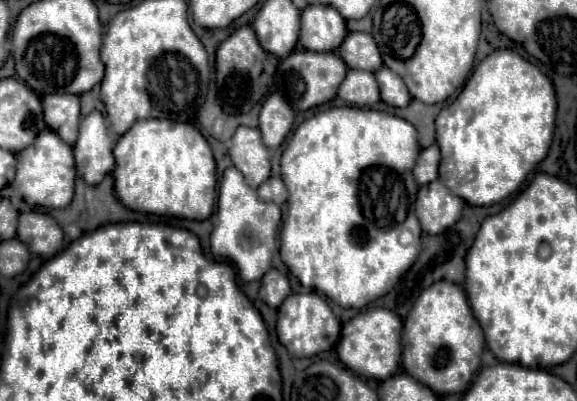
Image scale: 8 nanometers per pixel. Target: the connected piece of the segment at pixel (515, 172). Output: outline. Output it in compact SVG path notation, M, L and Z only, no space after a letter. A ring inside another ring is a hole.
M498 49L498 51L492 51L490 55L486 55L474 69L472 77L468 79L468 83L464 85L462 93L456 97L456 101L448 107L444 107L440 111L440 115L436 117L436 143L442 151L442 161L440 161L440 181L444 181L444 185L448 185L450 193L452 195L458 195L462 197L466 203L470 205L494 205L502 199L506 199L508 195L512 195L520 185L522 181L526 179L526 175L548 155L548 149L550 149L550 143L552 143L552 133L554 133L554 119L556 119L556 95L554 95L554 85L552 81L530 61L526 61L524 57L520 57L516 51L512 49Z

